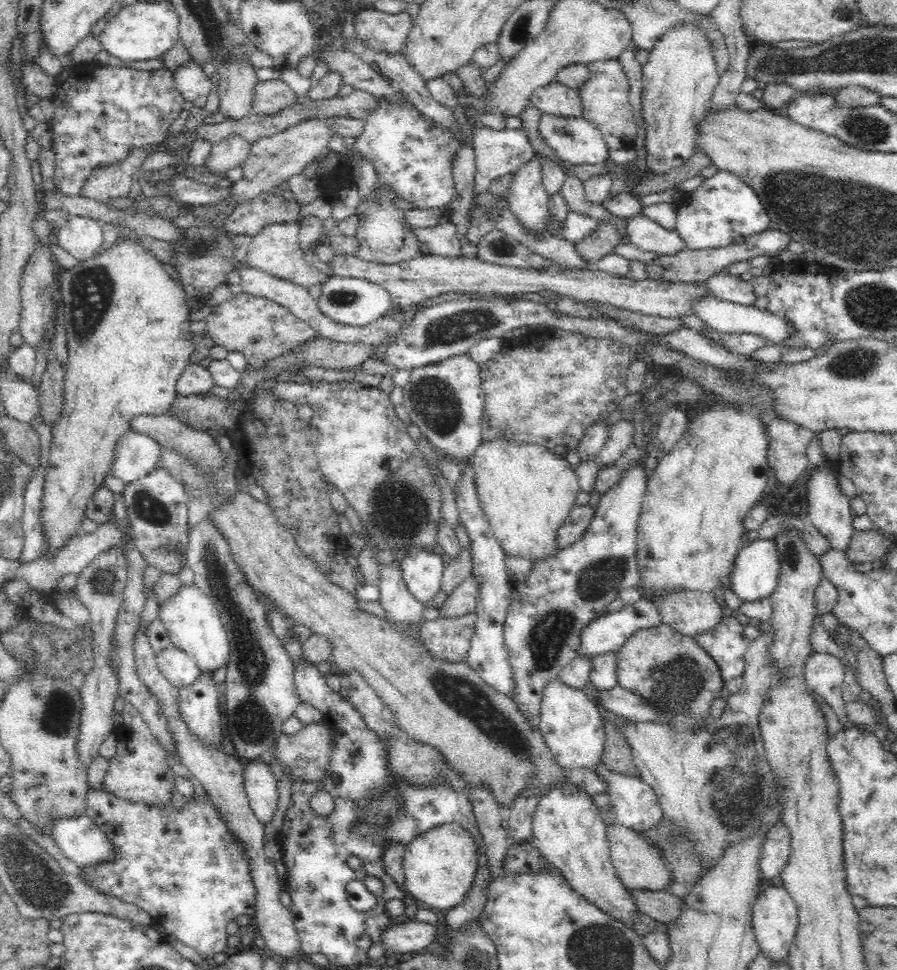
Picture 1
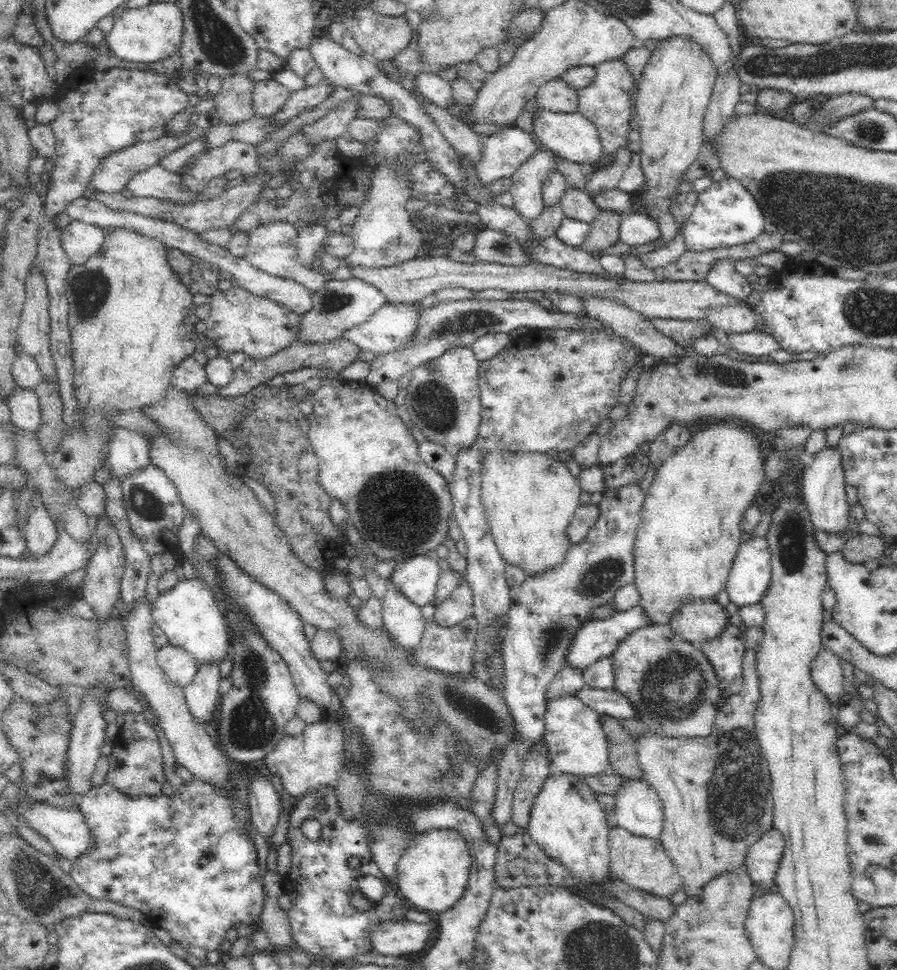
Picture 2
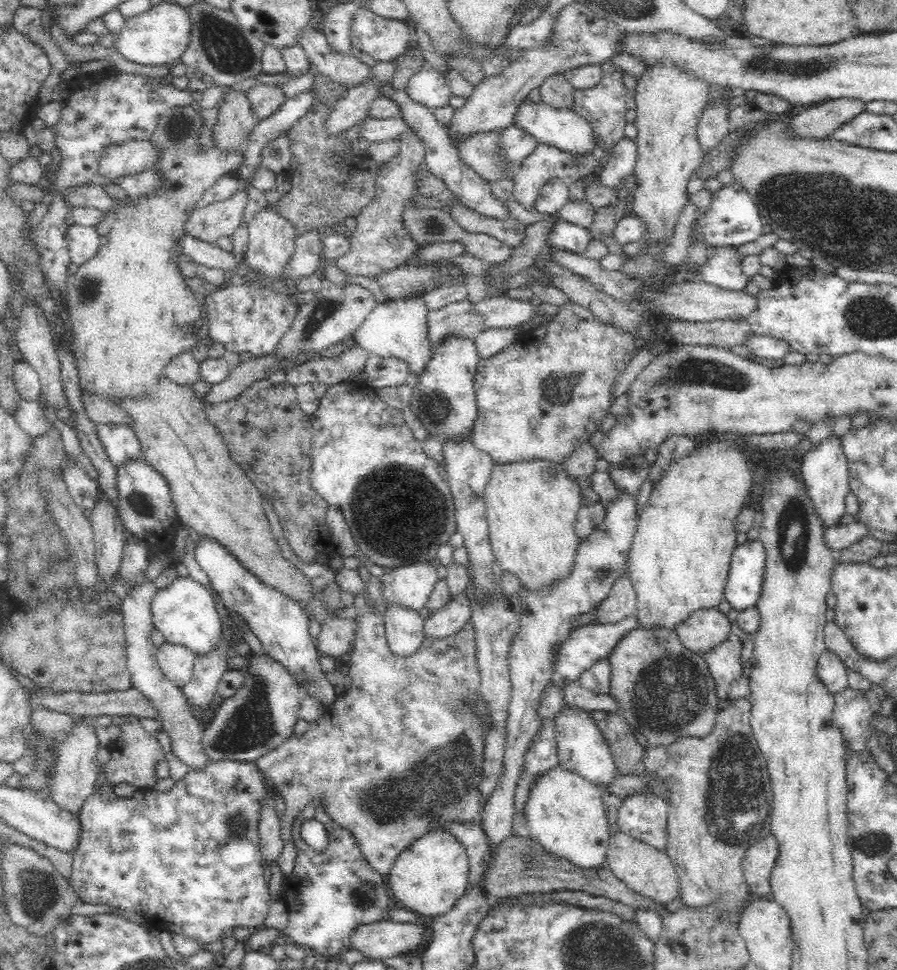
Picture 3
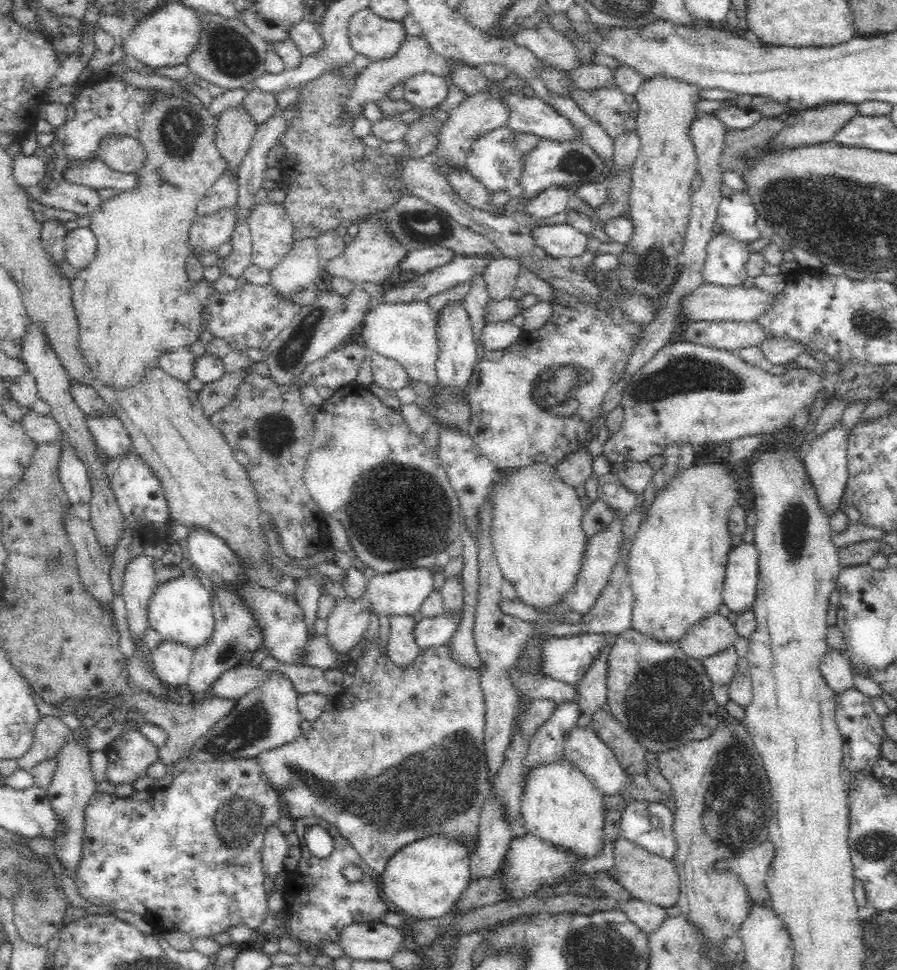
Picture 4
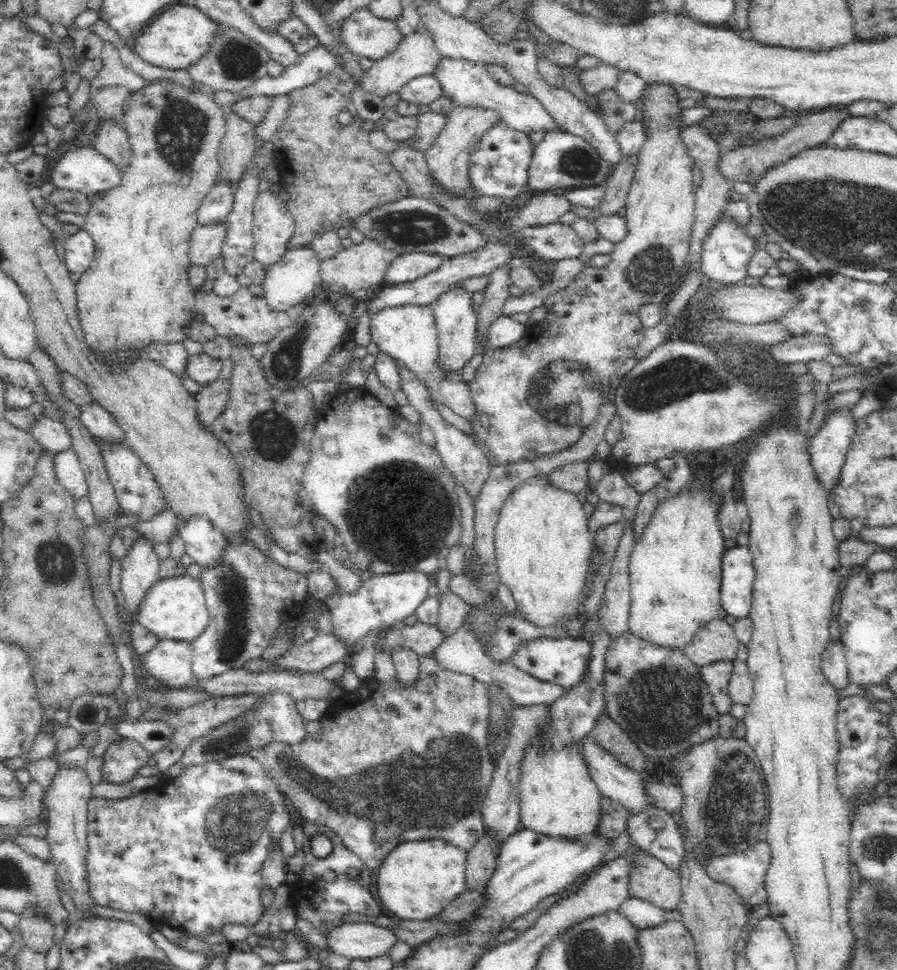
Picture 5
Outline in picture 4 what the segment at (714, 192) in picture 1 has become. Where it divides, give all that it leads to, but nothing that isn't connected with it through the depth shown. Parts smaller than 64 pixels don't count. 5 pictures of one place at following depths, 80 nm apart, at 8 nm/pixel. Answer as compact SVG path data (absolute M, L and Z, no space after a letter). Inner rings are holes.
M736 191L721 200L713 232L725 232L736 240L755 241L759 237L754 225L756 218L756 207L750 195Z

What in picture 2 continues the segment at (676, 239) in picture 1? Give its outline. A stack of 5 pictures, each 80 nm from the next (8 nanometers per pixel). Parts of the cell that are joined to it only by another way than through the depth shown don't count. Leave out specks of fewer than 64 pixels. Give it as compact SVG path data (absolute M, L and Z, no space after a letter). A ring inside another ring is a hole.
M638 210L625 214L618 226L618 243L622 242L630 247L656 242L658 238L658 222Z

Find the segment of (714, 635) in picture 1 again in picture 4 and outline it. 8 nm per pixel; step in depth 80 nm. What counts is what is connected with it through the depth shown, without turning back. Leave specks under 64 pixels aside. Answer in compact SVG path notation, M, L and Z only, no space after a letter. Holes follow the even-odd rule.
M728 647L724 652L701 660L702 667L712 683L713 695L718 706L725 708L729 701L729 682L736 672L738 655L734 647Z

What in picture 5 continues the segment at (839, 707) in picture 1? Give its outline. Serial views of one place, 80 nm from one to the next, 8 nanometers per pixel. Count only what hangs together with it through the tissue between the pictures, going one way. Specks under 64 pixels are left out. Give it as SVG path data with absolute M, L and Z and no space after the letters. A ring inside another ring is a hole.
M830 640L822 653L822 670L838 691L848 684L847 658L840 640Z

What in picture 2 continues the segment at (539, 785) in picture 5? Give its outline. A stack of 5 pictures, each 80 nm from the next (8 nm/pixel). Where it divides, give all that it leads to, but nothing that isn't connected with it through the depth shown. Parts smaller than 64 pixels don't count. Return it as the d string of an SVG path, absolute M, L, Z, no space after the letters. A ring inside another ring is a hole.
M550 774L537 793L529 815L528 835L550 859L564 865L579 882L580 890L592 896L612 898L604 889L610 882L609 833L606 814L594 793L583 780L574 774Z

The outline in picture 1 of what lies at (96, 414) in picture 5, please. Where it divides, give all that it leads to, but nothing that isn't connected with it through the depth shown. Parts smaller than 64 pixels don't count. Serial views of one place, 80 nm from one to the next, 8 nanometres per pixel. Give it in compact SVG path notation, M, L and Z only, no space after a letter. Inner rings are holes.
M131 428L118 438L111 474L124 483L132 482L158 468L160 460L161 446L156 440Z

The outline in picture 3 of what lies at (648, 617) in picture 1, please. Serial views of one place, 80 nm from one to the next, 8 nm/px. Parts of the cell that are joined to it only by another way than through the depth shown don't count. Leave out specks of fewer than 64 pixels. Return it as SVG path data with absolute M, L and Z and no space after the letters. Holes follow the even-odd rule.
M635 615L626 617L616 624L606 623L603 625L588 624L576 627L566 636L566 640L556 648L554 654L554 678L565 680L566 682L578 681L579 676L590 668L596 660L607 658L610 650L616 646L618 640L627 632L638 628L638 621Z

